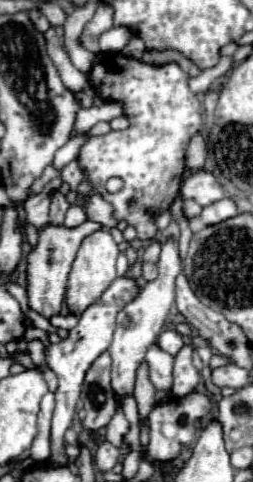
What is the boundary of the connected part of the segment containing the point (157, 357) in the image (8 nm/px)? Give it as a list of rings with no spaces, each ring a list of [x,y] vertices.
[[[152,344],[146,352],[146,362],[150,366],[150,380],[158,390],[170,390],[172,388],[172,366],[174,356]]]

